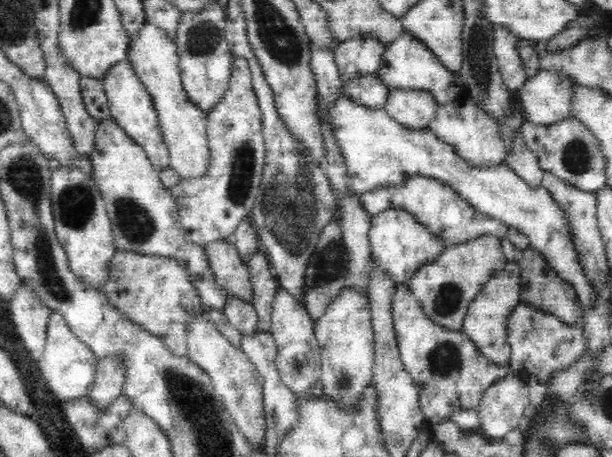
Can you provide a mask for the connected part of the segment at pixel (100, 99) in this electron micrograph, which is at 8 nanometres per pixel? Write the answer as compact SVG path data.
M80 76L79 88L84 107L94 120L94 123L111 122L112 119L108 109L108 101L106 101L106 97L104 97L100 79Z

